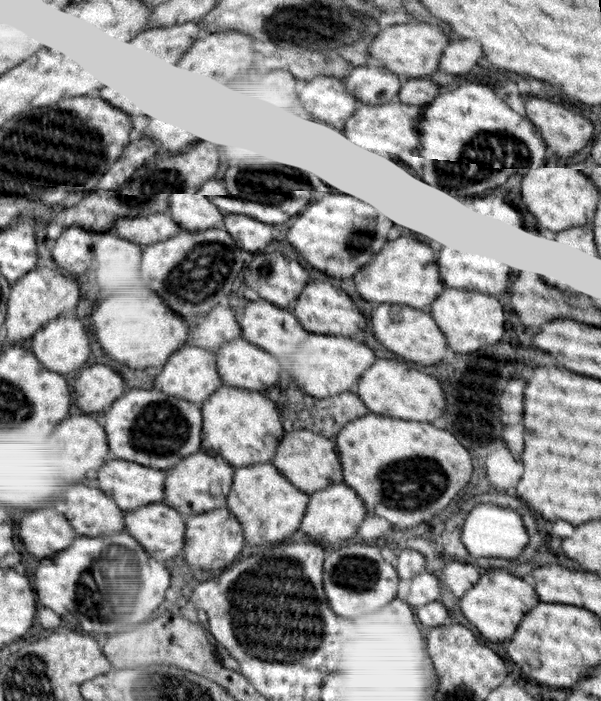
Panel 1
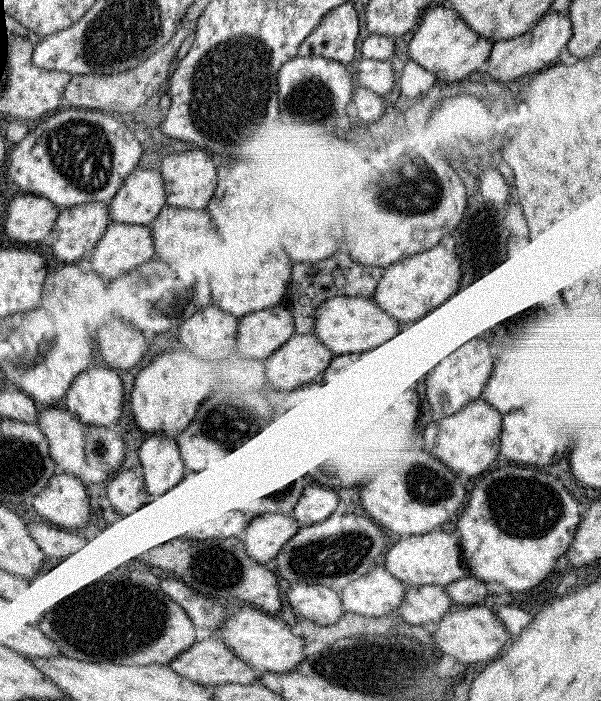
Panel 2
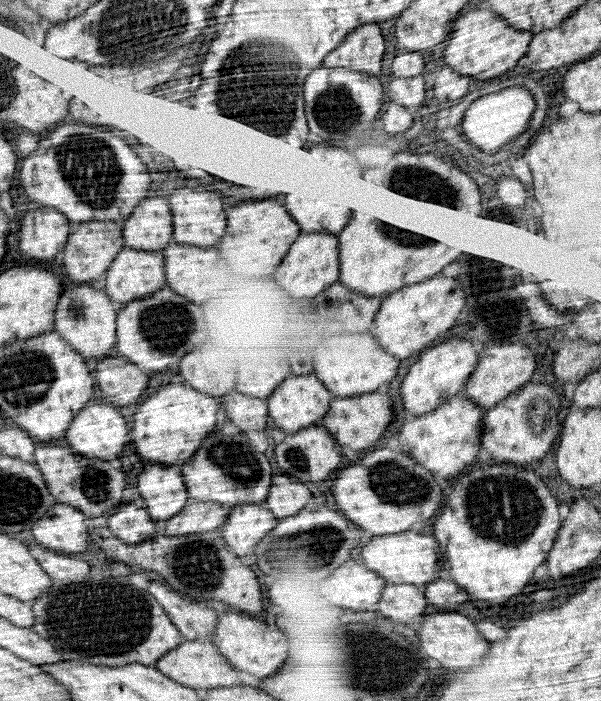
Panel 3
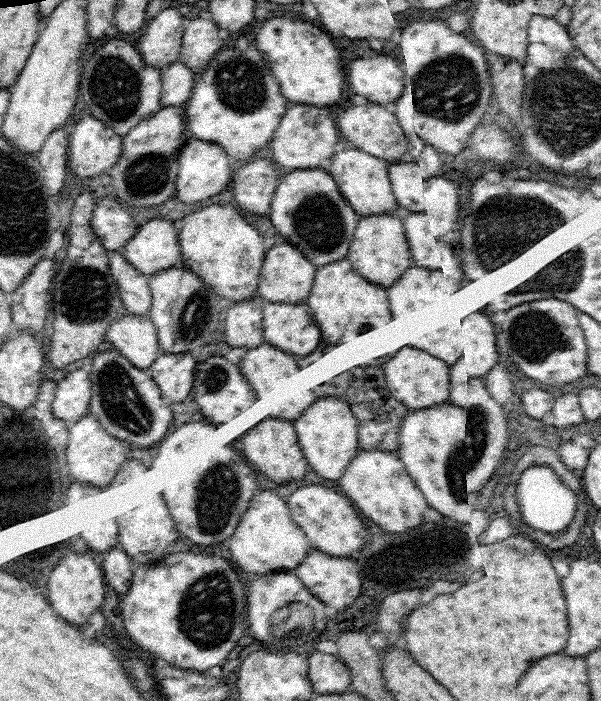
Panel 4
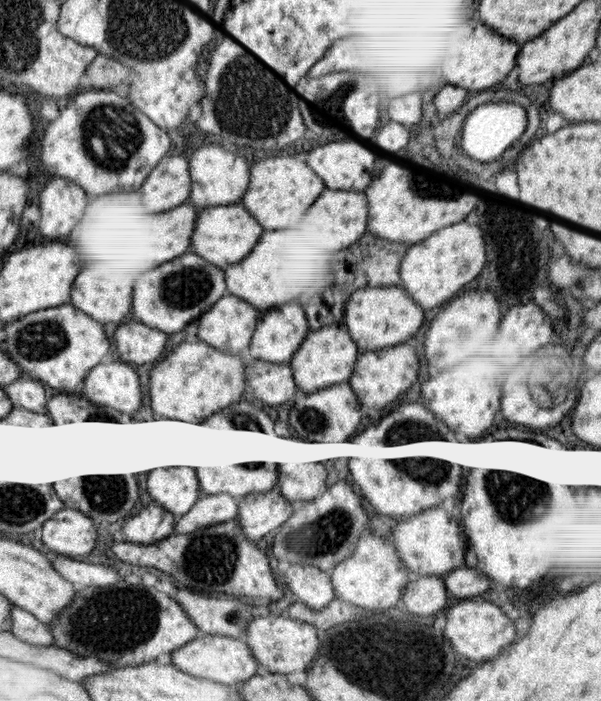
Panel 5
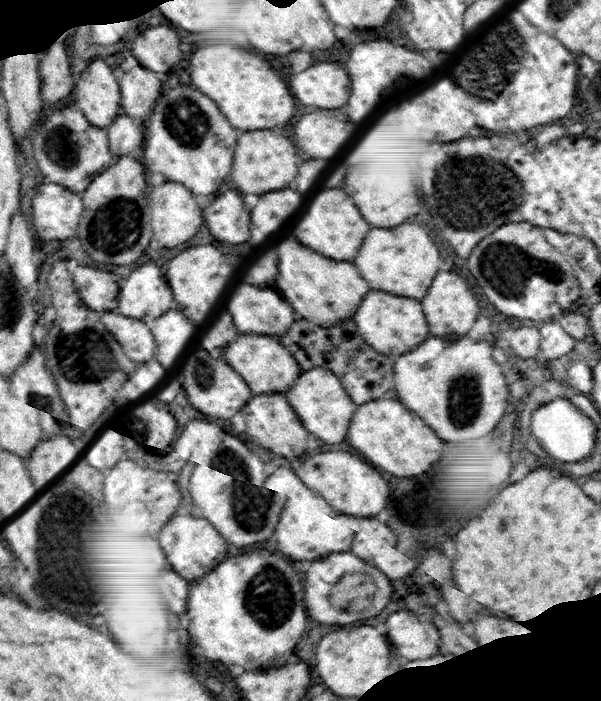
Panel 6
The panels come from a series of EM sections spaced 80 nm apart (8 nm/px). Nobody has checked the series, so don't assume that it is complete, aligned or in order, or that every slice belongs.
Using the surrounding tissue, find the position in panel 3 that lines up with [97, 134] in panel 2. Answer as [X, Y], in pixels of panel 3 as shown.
[103, 152]

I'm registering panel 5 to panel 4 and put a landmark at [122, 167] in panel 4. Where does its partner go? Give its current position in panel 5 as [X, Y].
[92, 510]

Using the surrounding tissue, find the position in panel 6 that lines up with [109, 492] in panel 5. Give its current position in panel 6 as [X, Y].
[112, 233]

